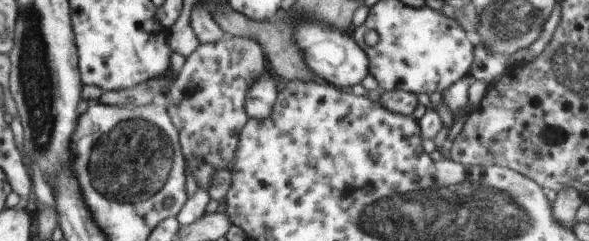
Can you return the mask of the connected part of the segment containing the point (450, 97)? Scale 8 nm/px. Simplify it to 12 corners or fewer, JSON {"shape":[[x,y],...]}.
{"shape":[[465,76],[443,93],[443,103],[454,115],[447,136],[454,142],[469,114],[471,80]]}

